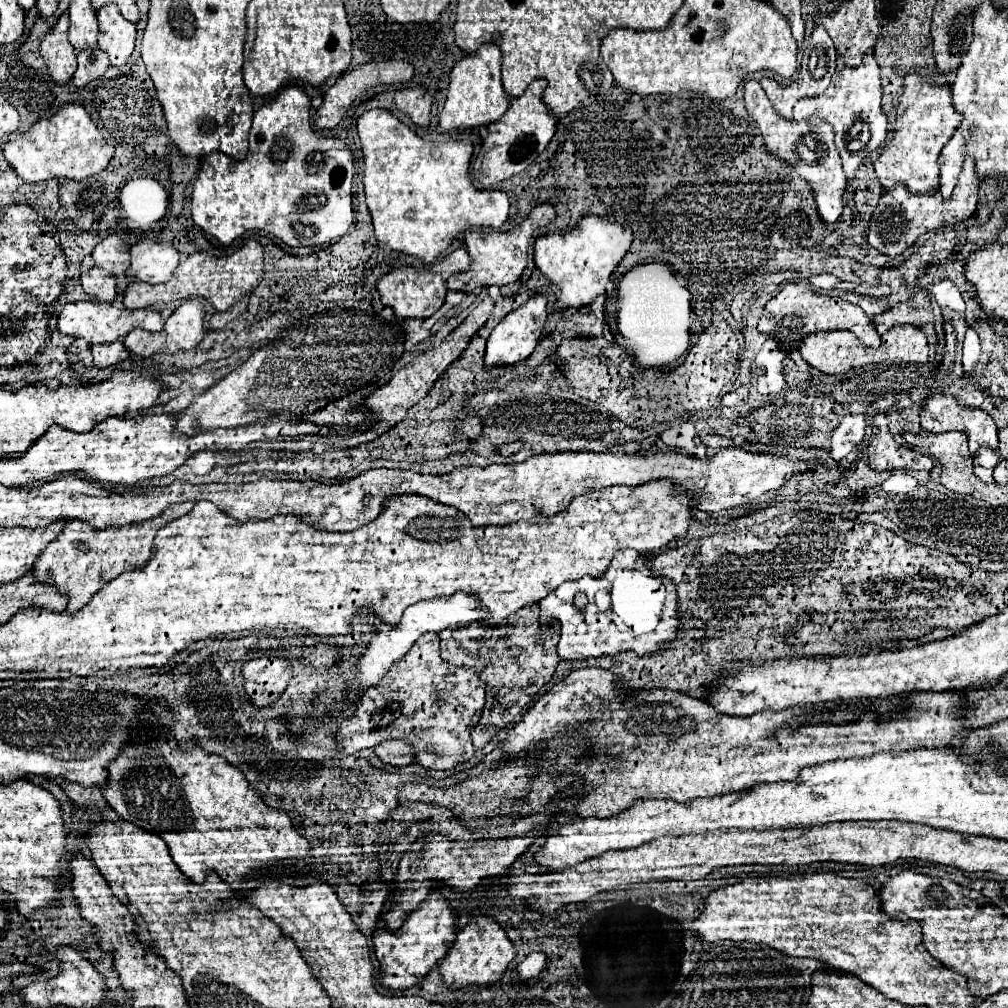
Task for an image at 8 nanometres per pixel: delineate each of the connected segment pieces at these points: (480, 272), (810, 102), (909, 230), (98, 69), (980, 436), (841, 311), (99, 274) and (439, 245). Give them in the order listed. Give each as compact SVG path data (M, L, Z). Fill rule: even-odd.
M543 203L543 205L535 207L519 227L513 227L507 233L467 231L465 233L465 249L471 255L471 265L469 265L467 271L451 275L449 281L447 281L447 287L451 291L471 293L477 287L489 287L489 285L501 287L501 285L515 283L521 277L521 269L525 269L525 265L527 265L527 247L529 247L529 239L533 237L533 231L543 227L543 225L549 225L553 219L555 219L553 205Z
M867 53L857 67L847 67L843 59L837 59L837 69L831 77L831 85L815 97L799 99L793 107L793 117L809 119L813 115L829 121L835 129L835 145L839 149L843 171L847 179L851 179L857 171L857 167L863 163L863 159L877 149L885 137L887 137L887 117L881 111L881 81L879 81L879 65L873 57L873 53Z
M971 157L965 159L963 171L961 171L955 191L949 199L943 199L939 195L939 191L927 193L927 195L915 195L899 183L899 187L885 191L883 197L879 199L879 205L875 207L875 213L869 223L869 245L889 257L897 257L905 249L909 249L917 241L919 235L929 233L943 225L951 225L951 223L969 219L977 207L977 191L979 191L979 175L975 175L975 159L971 159Z
M89 47L85 51L77 53L77 71L73 75L73 83L77 87L85 87L87 83L99 79L107 67L109 67L109 59L107 53L101 51L99 47Z
M939 393L937 395L929 395L923 401L919 417L921 417L921 427L925 431L931 431L931 433L963 431L969 437L969 451L971 451L971 455L975 455L979 447L997 449L997 445L999 445L995 421L983 409L973 409L973 407L965 407L965 405L957 403L957 399L953 395L949 395L949 393L945 393L945 395L939 395Z
M785 283L781 287L781 291L765 305L765 311L791 311L793 313L793 321L803 321L805 325L809 325L809 333L817 333L817 331L835 331L835 329L849 329L853 331L859 341L867 347L877 349L881 345L881 337L875 331L873 321L863 313L863 309L859 305L853 305L849 301L843 299L835 299L835 297L827 297L821 293L815 293L813 289L809 289L807 285L799 285L799 283ZM815 325L815 329L813 329Z
M91 257L83 259L81 265L81 283L83 283L83 291L99 301L111 303L115 297L115 277L107 275L107 271L95 267Z
M385 109L365 111L357 119L365 159L363 185L375 235L395 251L433 263L467 227L501 227L509 199L503 191L477 189L469 179L471 141L425 141Z

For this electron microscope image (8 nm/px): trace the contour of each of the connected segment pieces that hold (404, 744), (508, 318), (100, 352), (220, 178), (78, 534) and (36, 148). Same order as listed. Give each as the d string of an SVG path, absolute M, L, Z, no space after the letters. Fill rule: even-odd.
M391 739L391 741L383 741L381 745L377 745L373 749L375 757L381 759L385 765L393 765L393 767L405 767L405 765L411 765L413 763L413 755L411 755L411 747L409 747L409 741L397 741L397 739Z
M539 293L533 295L529 301L525 301L521 307L517 307L515 311L507 313L499 325L491 331L489 339L487 339L487 351L485 351L485 365L513 365L517 361L527 359L535 345L539 343L543 325L547 319L547 295Z
M121 339L115 341L115 343L109 343L109 345L93 345L91 351L93 351L93 357L95 357L95 367L99 367L99 369L115 367L129 357Z
M283 87L283 91L279 91L273 101L257 109L245 159L235 161L219 151L203 157L191 193L191 213L197 227L217 237L223 245L231 245L245 231L257 229L279 237L289 247L329 245L349 231L353 223L353 155L341 139L321 137L311 129L310 108L309 95L301 87Z
M71 521L41 553L33 567L33 575L39 583L55 583L59 591L69 595L67 611L79 611L105 583L145 563L147 523L139 523L139 527L107 527L107 531L95 531L89 523ZM79 543L83 543L85 549L79 549Z
M81 105L61 107L55 115L51 115L51 119L33 123L21 137L3 143L1 149L17 175L29 183L57 177L69 177L75 181L87 179L101 173L115 151Z

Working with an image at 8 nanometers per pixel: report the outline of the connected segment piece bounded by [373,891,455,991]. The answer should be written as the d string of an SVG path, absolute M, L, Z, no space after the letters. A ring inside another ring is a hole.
M433 891L433 895L405 919L401 929L387 931L385 927L379 927L375 931L373 945L379 961L379 977L383 987L401 991L419 985L423 977L431 971L431 967L439 959L443 959L443 955L447 955L451 943L455 943L455 917L451 913L449 901L445 901L445 907L449 911L441 911L441 895Z

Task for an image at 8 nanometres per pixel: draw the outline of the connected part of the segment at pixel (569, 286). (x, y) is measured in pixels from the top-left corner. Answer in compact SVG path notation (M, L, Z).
M585 215L579 225L569 231L541 235L535 241L535 265L553 285L561 287L561 295L557 297L555 309L585 307L597 295L605 293L611 273L629 251L631 241L631 227L623 227L621 223L613 223L599 215Z

